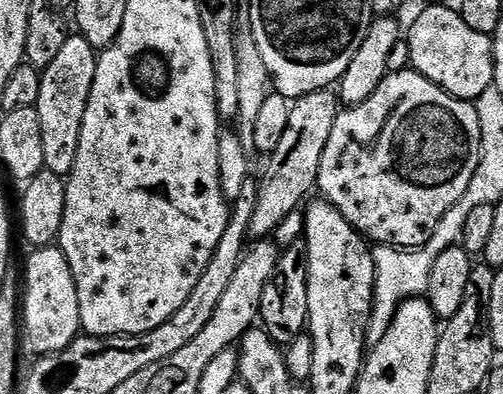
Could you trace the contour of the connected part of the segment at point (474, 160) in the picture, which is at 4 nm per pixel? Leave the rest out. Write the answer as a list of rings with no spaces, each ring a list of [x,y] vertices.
[[[405,70],[403,72],[389,72],[388,77],[366,98],[366,102],[358,102],[351,106],[339,109],[334,118],[334,130],[330,130],[330,138],[326,142],[326,150],[322,150],[322,166],[318,170],[316,188],[324,191],[323,199],[332,204],[344,215],[346,222],[350,222],[352,229],[365,240],[376,246],[385,248],[403,248],[411,250],[426,246],[430,238],[434,238],[434,230],[438,230],[438,222],[442,222],[446,210],[454,206],[466,194],[466,186],[470,186],[470,178],[474,178],[474,170],[480,165],[480,127],[478,126],[478,114],[475,103],[459,100],[451,96],[446,90],[442,90],[434,82],[430,82],[421,72]]]

